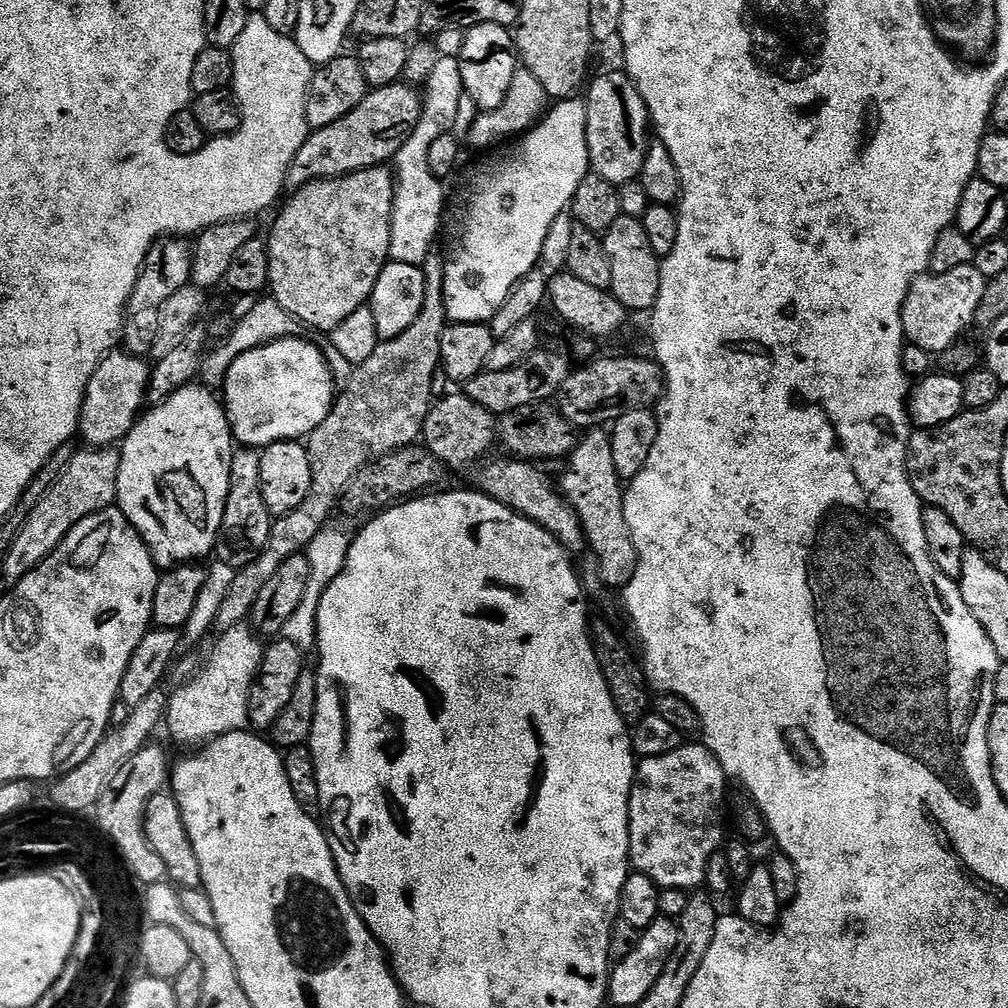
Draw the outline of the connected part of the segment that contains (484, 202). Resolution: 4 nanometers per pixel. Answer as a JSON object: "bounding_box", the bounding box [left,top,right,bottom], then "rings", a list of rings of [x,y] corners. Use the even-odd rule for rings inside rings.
{"bounding_box":[442,98,590,324],"rings":[[[573,98],[553,103],[534,127],[523,133],[519,142],[509,143],[485,156],[488,157],[469,170],[464,189],[456,201],[451,201],[450,215],[446,220],[449,240],[448,249],[442,252],[444,305],[449,321],[454,324],[492,321],[512,287],[526,278],[526,274],[537,271],[542,242],[546,242],[546,234],[554,218],[569,211],[574,190],[578,190],[582,178],[590,175],[584,100]]]}

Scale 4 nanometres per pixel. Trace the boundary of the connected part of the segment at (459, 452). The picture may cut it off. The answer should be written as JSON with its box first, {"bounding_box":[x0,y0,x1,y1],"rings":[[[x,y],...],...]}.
{"bounding_box":[422,394,498,469],"rings":[[[467,394],[460,396],[444,396],[429,407],[424,419],[422,433],[423,447],[433,456],[438,457],[449,469],[464,468],[468,460],[476,460],[480,452],[488,452],[494,448],[498,436],[498,428],[492,413],[485,410],[478,402],[474,402]]]}

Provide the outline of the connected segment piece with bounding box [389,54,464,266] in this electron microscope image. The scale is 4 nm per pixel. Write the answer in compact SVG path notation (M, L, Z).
M441 55L425 83L419 120L394 157L396 184L391 208L389 256L391 261L422 266L433 251L432 244L439 230L441 233L448 197L446 198L444 194L443 181L430 170L427 155L435 139L441 137L443 133L452 131L460 96L463 94L464 83L459 59L455 55Z

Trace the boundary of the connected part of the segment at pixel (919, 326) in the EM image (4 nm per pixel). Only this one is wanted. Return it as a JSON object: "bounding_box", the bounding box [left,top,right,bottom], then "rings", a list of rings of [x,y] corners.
{"bounding_box":[902,264,988,354],"rings":[[[972,264],[958,266],[958,270],[946,270],[946,274],[928,272],[912,283],[902,306],[902,326],[907,343],[922,346],[922,350],[939,354],[952,347],[969,327],[973,327],[976,311],[982,302],[982,294],[988,281]]]}

